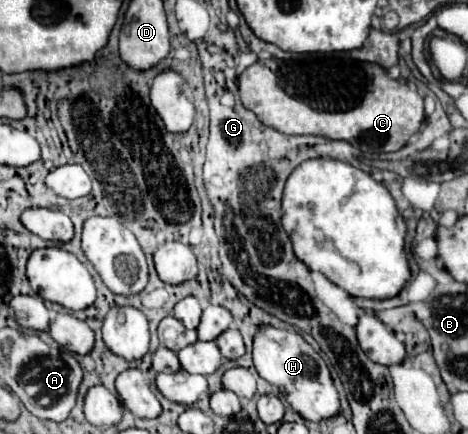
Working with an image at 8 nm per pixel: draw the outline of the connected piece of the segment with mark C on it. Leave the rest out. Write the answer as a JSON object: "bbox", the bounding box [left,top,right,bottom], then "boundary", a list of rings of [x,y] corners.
{"bbox":[237,53,423,153],"boundary":[[[309,53],[289,61],[267,59],[247,67],[237,79],[237,95],[259,121],[285,135],[323,135],[327,139],[343,139],[367,153],[399,151],[423,123],[423,99],[403,81],[391,79],[387,71],[375,63],[343,59],[339,53]]]}

